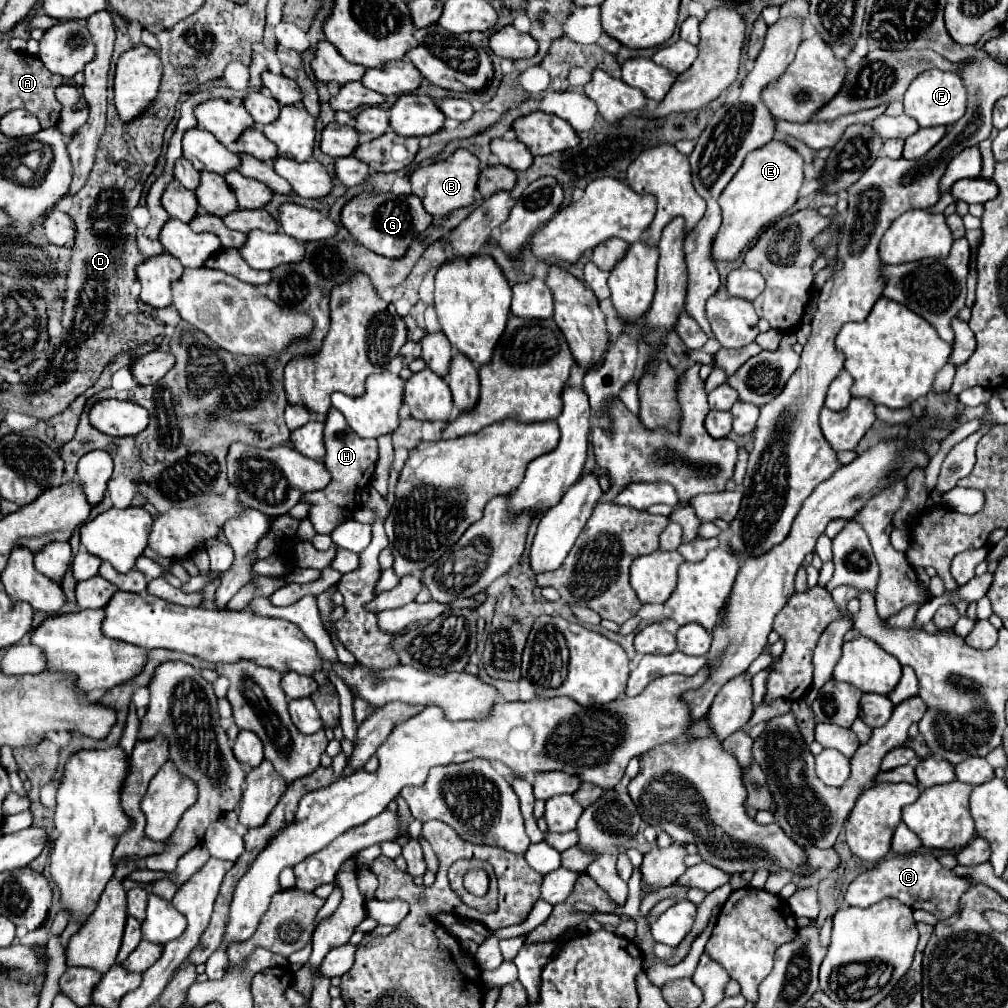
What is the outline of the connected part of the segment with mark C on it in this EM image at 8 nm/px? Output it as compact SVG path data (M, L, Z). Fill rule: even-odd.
M911 853L911 855L901 855L901 857L881 861L873 869L861 873L847 887L845 903L857 905L857 907L869 907L873 903L879 903L881 899L895 897L901 903L909 905L911 909L925 909L925 911L931 911L937 919L945 919L953 915L953 911L957 909L959 897L967 891L967 887L969 883L963 877L957 877L953 871L943 869L933 855Z

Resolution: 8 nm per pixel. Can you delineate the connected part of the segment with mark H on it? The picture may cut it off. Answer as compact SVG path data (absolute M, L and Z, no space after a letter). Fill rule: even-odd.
M329 409L323 429L323 443L325 443L325 467L331 473L331 481L321 491L311 491L303 495L301 501L309 505L309 521L313 523L317 533L331 533L339 523L345 521L353 511L362 506L361 493L370 484L375 461L377 461L377 439L363 439L357 437L355 431L349 431L345 417L337 409Z

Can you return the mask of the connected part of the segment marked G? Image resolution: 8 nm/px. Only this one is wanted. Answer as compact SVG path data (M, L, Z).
M363 191L349 199L341 209L341 223L345 229L367 249L377 255L397 259L405 255L409 243L421 235L431 225L431 215L423 209L421 199L417 195L395 195L395 193L377 193L377 191Z

